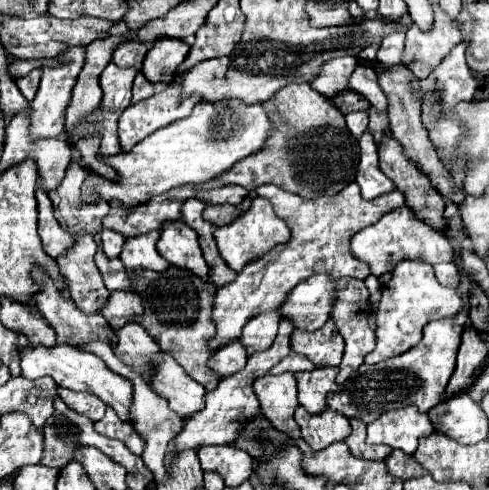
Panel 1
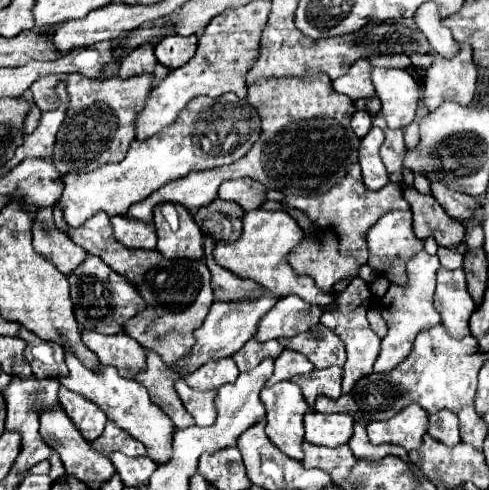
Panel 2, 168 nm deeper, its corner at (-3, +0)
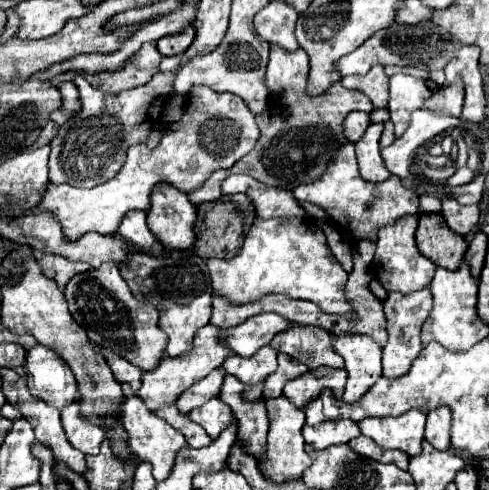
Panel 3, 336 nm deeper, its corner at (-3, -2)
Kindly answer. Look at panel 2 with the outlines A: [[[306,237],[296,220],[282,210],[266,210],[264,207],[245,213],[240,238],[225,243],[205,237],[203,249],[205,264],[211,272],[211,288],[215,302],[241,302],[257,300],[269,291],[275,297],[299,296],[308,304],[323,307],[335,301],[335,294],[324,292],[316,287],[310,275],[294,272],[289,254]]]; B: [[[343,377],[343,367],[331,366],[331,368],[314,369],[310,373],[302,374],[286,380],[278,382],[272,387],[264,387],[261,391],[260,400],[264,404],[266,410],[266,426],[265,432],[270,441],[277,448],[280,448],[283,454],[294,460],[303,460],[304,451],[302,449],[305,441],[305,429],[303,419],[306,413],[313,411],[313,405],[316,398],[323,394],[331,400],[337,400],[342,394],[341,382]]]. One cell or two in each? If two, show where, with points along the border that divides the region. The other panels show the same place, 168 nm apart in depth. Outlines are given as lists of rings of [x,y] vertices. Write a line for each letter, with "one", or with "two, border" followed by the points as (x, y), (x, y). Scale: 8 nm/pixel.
A: two, border (217, 243), (212, 250), (213, 259), (217, 263), (239, 277), (252, 279), (265, 290)
B: two, border (290, 381), (299, 388), (309, 410)

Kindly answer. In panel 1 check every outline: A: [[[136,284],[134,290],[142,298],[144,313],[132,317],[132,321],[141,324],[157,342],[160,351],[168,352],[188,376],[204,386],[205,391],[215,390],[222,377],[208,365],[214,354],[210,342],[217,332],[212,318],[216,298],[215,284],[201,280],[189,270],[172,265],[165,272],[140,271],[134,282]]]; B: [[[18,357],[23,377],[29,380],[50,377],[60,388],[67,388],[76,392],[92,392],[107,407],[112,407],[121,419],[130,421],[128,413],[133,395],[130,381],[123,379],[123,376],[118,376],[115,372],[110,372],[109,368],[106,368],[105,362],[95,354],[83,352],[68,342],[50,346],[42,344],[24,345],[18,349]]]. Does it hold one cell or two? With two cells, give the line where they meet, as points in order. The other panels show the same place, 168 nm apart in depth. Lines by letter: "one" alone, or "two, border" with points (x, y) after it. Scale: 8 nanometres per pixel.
A: one
B: one

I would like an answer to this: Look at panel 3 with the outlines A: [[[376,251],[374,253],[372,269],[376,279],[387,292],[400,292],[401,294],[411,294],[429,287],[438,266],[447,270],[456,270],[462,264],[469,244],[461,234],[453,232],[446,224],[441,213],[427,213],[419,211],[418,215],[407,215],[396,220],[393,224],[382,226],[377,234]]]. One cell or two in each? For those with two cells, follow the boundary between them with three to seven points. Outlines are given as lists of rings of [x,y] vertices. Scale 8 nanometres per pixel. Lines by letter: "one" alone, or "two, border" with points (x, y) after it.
A: two, border (418, 215), (414, 233), (415, 244), (417, 249), (437, 266)

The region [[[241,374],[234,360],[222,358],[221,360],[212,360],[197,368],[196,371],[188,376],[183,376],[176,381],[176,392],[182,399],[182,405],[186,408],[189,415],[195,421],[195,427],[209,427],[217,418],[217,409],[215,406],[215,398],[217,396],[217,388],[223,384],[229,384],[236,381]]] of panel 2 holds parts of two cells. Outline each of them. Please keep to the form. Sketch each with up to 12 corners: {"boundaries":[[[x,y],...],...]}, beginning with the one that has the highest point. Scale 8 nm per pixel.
{"boundaries":[[[212,360],[182,379],[197,391],[217,390],[241,374],[234,360]],[[175,388],[195,427],[215,422],[217,390]]]}

